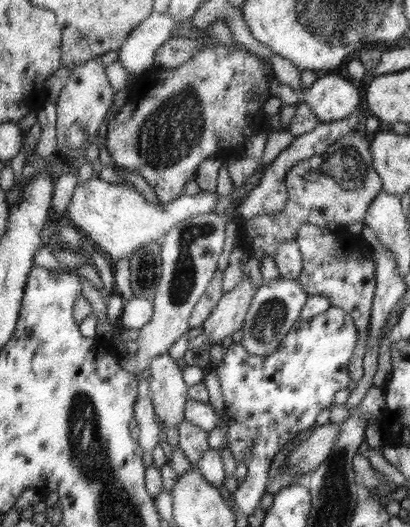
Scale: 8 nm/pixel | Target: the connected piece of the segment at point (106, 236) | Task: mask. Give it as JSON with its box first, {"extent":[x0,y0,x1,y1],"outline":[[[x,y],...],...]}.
{"extent":[65,175,217,265],"outline":[[[94,175],[74,188],[65,218],[95,243],[98,251],[114,265],[122,259],[131,259],[144,246],[160,244],[165,235],[184,219],[214,211],[217,197],[217,193],[200,191],[194,197],[184,193],[173,202],[152,204],[133,185],[109,183]]]}

